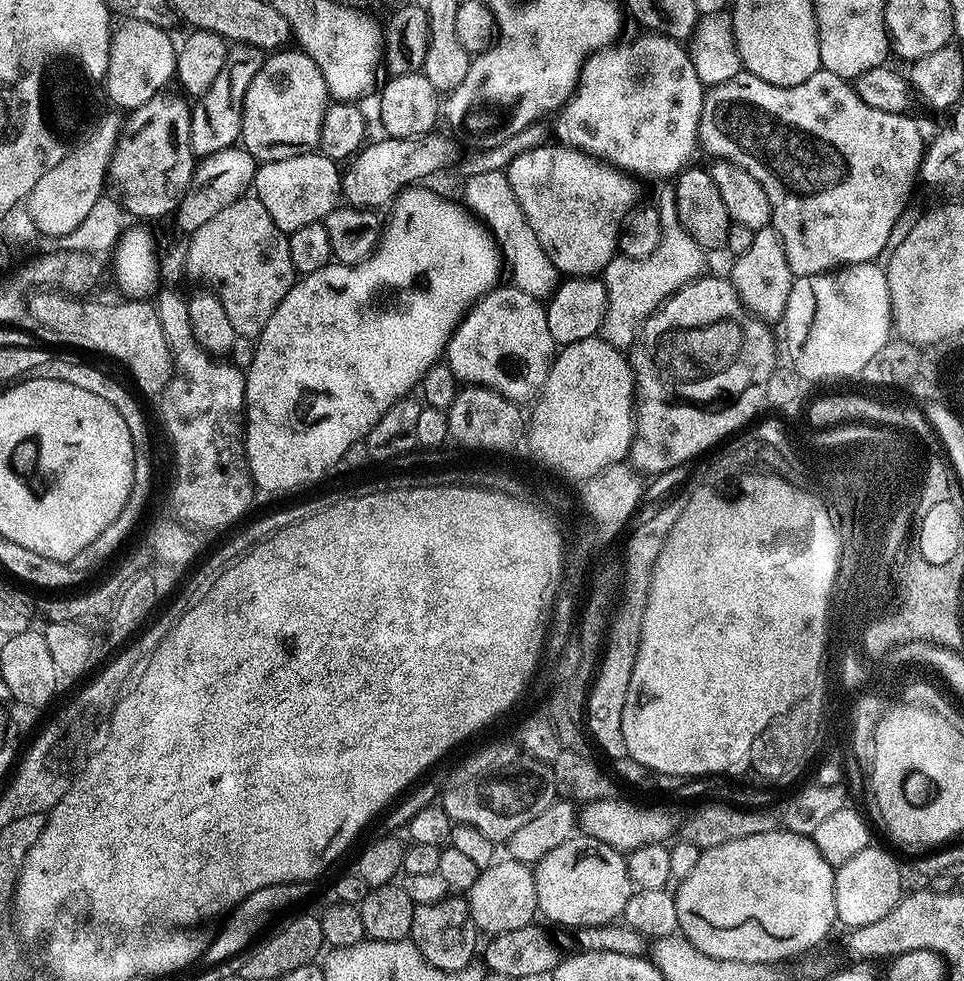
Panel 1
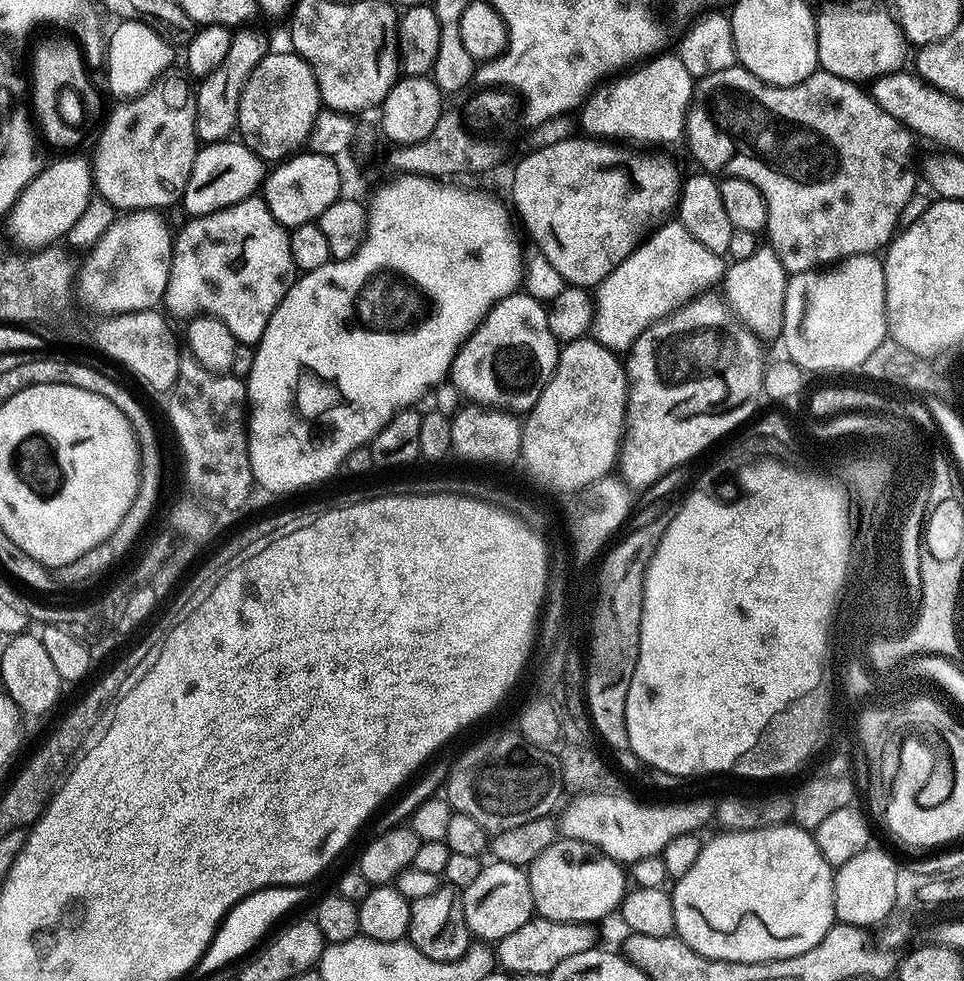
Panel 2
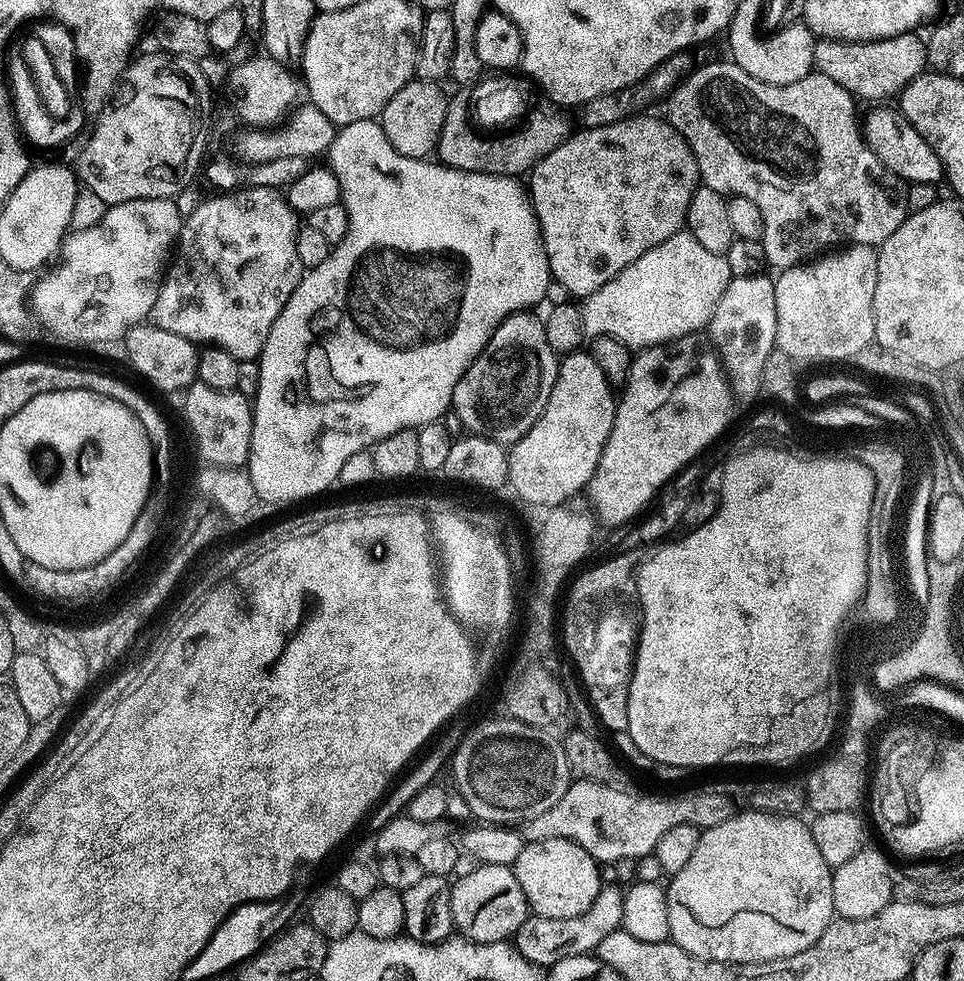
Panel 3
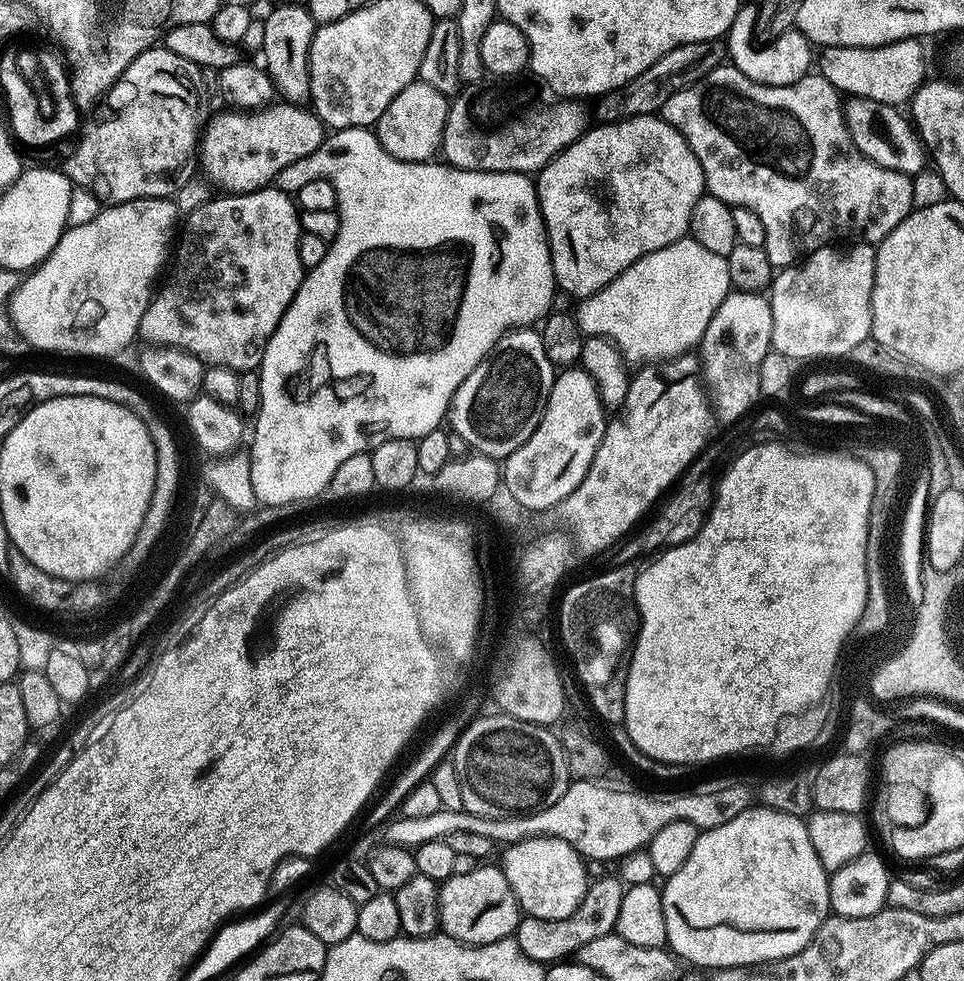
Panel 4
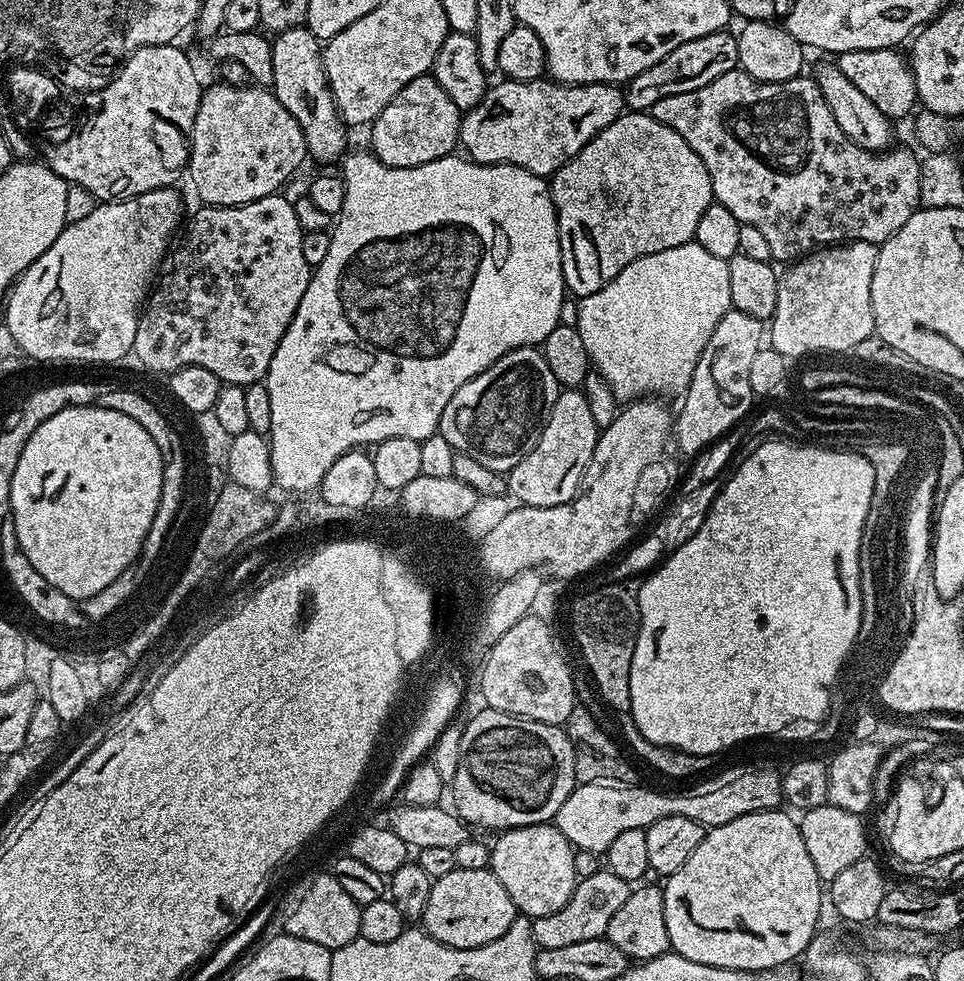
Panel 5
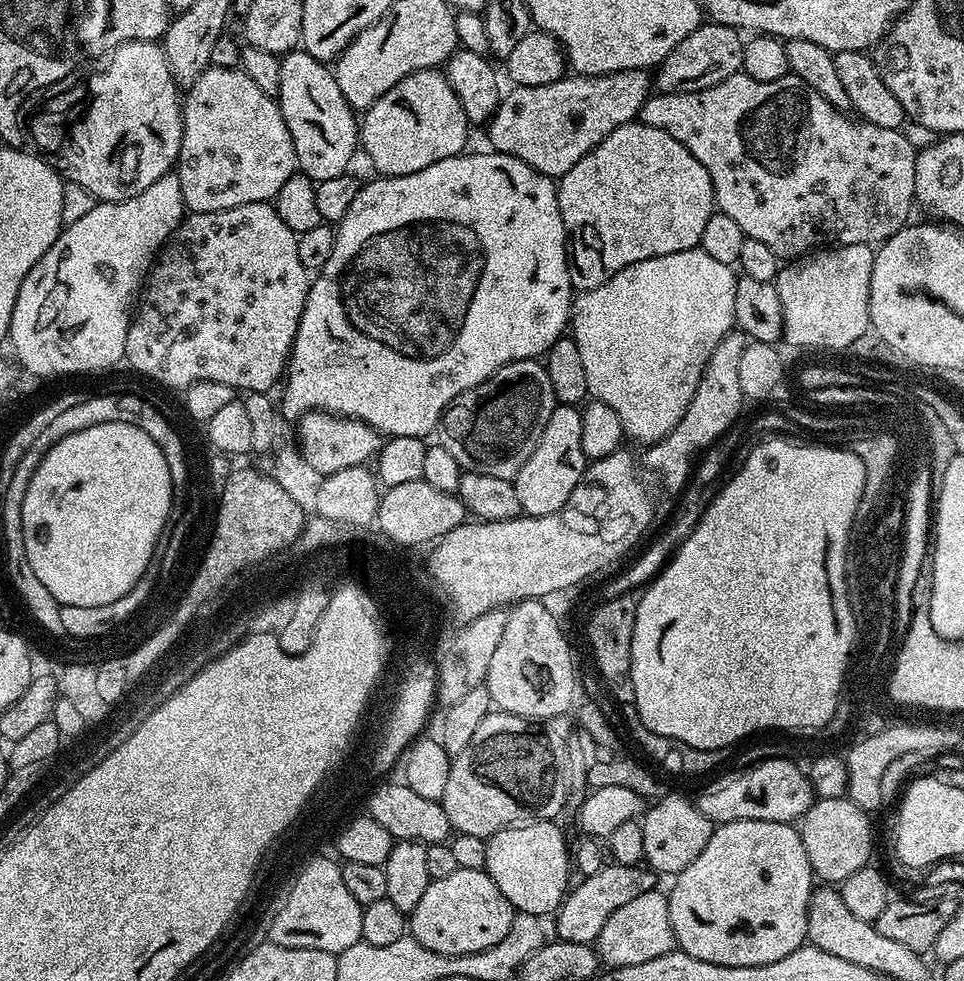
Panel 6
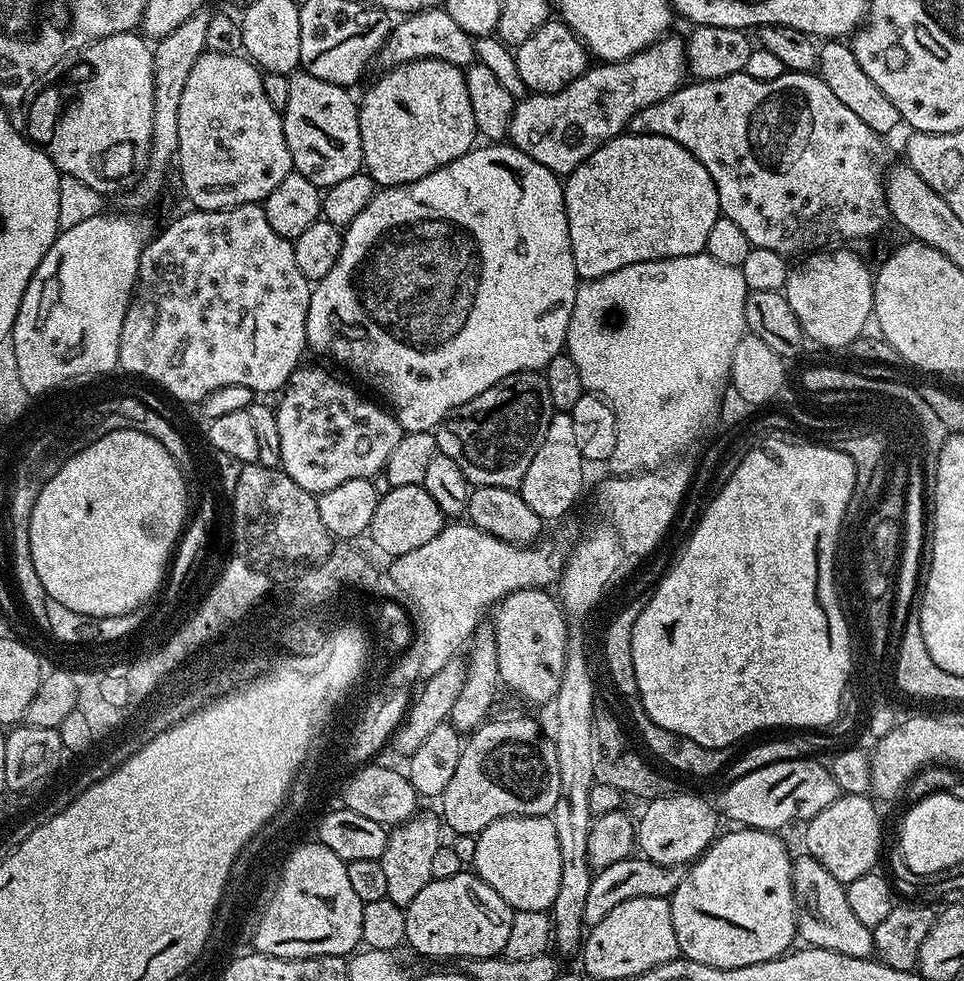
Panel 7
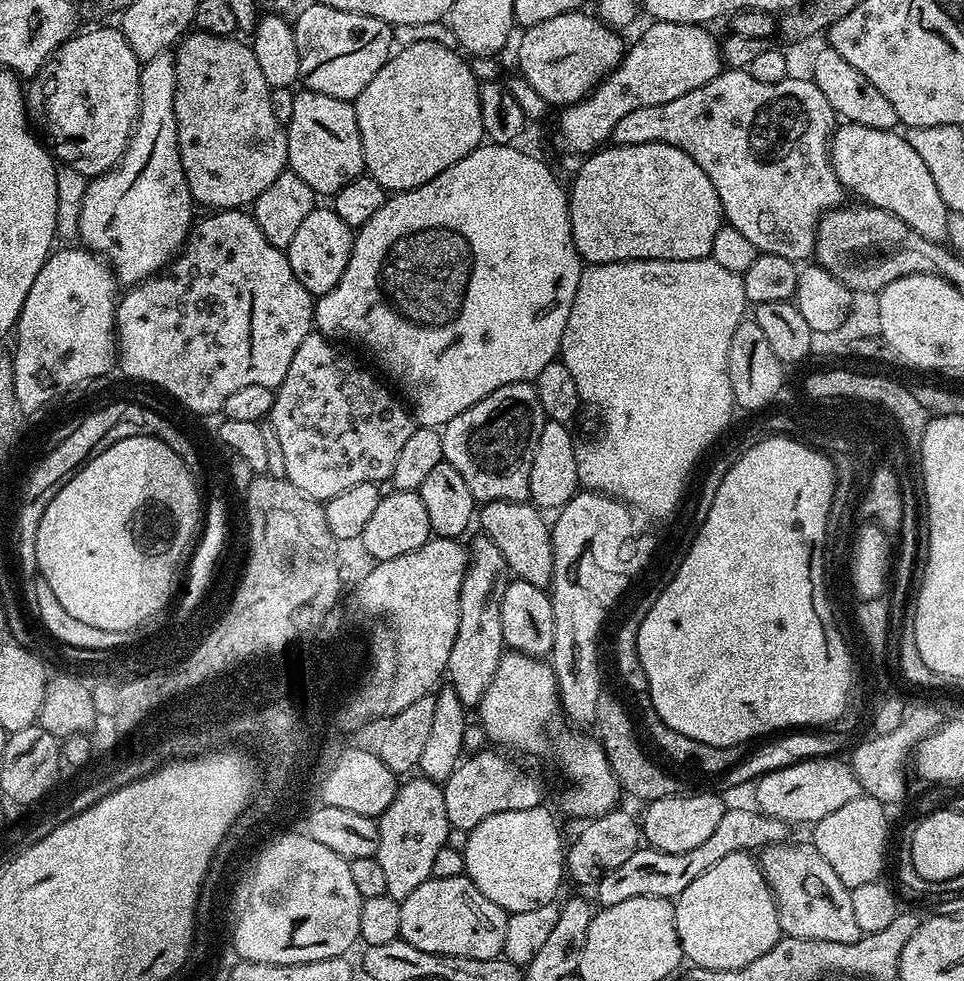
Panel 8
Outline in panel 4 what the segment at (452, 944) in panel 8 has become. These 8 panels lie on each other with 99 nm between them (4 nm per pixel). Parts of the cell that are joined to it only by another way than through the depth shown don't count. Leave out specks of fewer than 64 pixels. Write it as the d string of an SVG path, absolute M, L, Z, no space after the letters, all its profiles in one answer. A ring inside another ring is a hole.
M478 866L474 870L470 870L470 874L452 876L440 884L440 928L445 936L452 936L464 944L498 942L502 938L512 936L521 919L520 903L514 898L514 890L510 890L510 882L506 882L503 867Z

